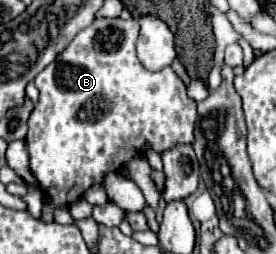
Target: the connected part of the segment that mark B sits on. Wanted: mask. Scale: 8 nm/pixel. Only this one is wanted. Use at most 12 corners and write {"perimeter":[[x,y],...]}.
{"perimeter":[[95,18],[35,78],[47,222],[109,172],[195,142],[135,18]]}

